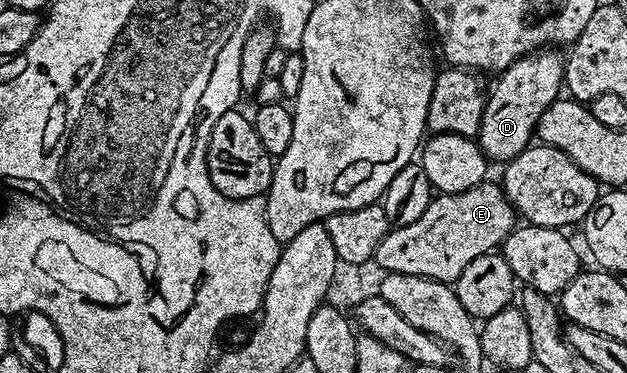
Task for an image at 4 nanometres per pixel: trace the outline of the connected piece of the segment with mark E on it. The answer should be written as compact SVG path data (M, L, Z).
M485 179L480 184L470 187L461 193L442 193L433 196L432 202L414 219L414 223L396 225L389 228L387 235L378 243L375 264L381 265L381 270L391 273L406 273L433 277L436 281L455 283L466 271L466 263L478 259L478 255L491 253L503 246L506 235L517 224L518 214L505 190L492 179Z

